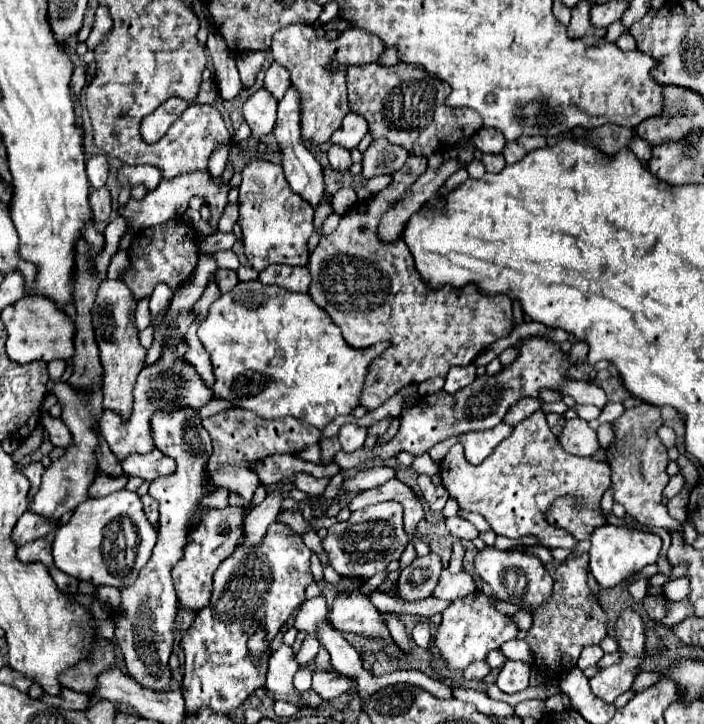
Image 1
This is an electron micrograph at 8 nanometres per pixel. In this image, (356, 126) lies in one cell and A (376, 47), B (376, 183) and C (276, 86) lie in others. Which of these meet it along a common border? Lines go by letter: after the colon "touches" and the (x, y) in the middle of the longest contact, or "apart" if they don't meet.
A: touches (340, 124)
B: apart
C: apart

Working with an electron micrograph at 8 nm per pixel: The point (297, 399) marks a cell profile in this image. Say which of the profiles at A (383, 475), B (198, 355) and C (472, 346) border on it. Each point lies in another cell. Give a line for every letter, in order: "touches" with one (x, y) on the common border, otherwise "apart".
A: apart
B: touches (208, 353)
C: touches (348, 343)

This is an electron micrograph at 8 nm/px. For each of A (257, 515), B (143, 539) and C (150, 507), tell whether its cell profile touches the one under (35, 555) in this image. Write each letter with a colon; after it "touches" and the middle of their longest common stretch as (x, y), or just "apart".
A: apart
B: touches (52, 553)
C: apart

